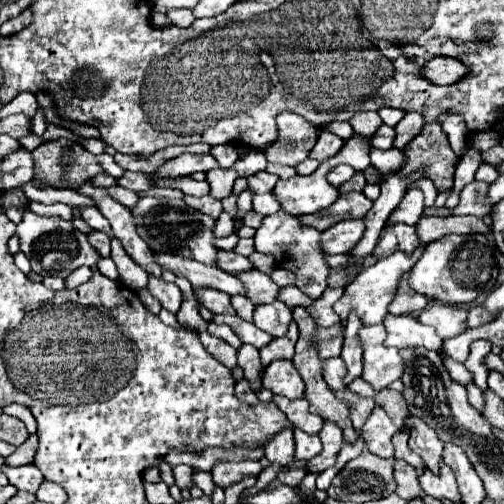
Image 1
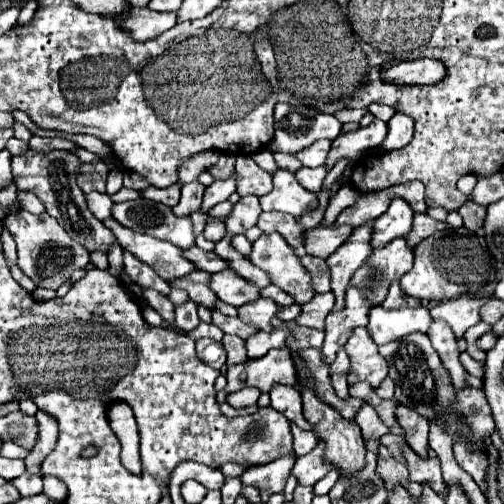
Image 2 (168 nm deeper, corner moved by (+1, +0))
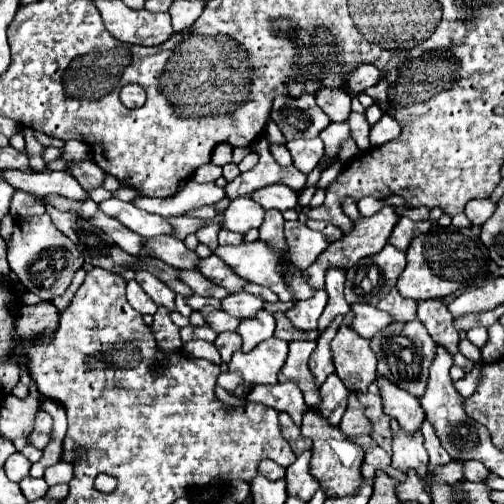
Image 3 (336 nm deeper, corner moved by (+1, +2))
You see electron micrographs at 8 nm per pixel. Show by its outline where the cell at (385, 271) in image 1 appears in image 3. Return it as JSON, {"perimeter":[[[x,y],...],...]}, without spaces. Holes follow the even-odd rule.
{"perimeter":[[[348,313],[348,315],[340,315],[336,317],[330,327],[320,335],[318,339],[318,347],[314,349],[312,357],[310,357],[310,371],[312,375],[316,375],[316,383],[324,383],[324,379],[334,371],[334,363],[332,363],[332,349],[330,349],[330,343],[332,339],[336,337],[340,325],[348,325],[354,321],[354,313]]]}

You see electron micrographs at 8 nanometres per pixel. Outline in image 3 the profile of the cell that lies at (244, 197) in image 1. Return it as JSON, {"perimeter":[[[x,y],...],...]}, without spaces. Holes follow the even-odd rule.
{"perimeter":[[[214,253],[208,259],[202,259],[200,261],[200,271],[202,271],[202,275],[208,275],[208,279],[212,279],[214,283],[220,283],[222,287],[228,287],[228,291],[232,291],[232,293],[244,291],[244,285],[248,283],[246,279],[242,279],[240,275],[236,275],[232,271],[232,267],[228,267]]]}

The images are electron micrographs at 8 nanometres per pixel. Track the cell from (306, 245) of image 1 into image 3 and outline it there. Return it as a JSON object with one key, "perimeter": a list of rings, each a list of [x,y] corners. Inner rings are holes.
{"perimeter":[[[258,239],[254,243],[240,243],[236,247],[218,247],[214,253],[250,283],[270,287],[280,297],[280,301],[296,301],[290,285],[280,273],[282,261],[272,245]]]}

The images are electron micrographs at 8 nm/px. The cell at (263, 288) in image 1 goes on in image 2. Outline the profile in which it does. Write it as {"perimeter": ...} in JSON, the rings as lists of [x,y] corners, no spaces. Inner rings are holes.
{"perimeter":[[[224,269],[216,275],[210,275],[210,289],[216,293],[218,299],[234,307],[256,301],[260,297],[260,289],[240,279],[232,269]]]}

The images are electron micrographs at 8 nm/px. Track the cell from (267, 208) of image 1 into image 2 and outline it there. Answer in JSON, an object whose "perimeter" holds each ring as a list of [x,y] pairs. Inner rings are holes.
{"perimeter":[[[254,195],[242,197],[242,199],[232,207],[232,213],[230,213],[226,219],[222,219],[224,225],[226,225],[226,233],[244,235],[250,227],[256,225],[260,213],[262,213],[262,209],[260,209],[258,197],[254,197]]]}

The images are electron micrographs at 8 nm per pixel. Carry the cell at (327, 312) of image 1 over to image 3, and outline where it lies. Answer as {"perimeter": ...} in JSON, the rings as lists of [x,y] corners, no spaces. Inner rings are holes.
{"perimeter":[[[318,291],[308,301],[296,301],[294,309],[288,311],[286,317],[292,321],[292,325],[296,329],[302,329],[302,331],[318,329],[318,319],[320,319],[326,303],[328,303],[328,293],[326,291]]]}

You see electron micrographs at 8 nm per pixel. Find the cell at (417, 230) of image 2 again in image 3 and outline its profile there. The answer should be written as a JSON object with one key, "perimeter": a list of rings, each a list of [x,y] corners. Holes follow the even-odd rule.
{"perimeter":[[[402,217],[396,223],[396,227],[394,227],[392,235],[390,235],[390,243],[394,247],[398,247],[400,251],[406,251],[408,245],[410,245],[410,241],[414,237],[418,237],[420,233],[430,231],[430,227],[432,227],[432,221],[412,221],[408,217]]]}

